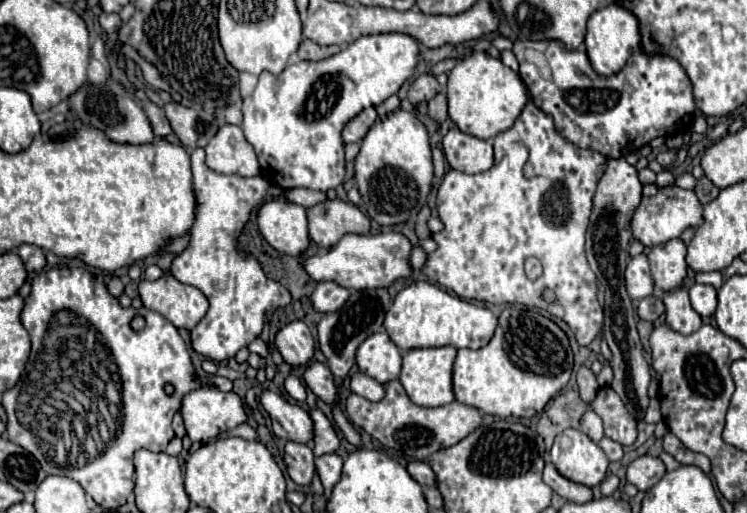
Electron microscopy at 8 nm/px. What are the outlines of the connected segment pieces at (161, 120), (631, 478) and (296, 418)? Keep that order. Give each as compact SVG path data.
M136 91L134 99L142 103L142 107L144 107L144 111L146 111L146 115L148 115L148 119L150 119L150 125L152 125L154 133L156 133L158 137L162 137L162 139L170 137L170 135L172 135L172 127L170 127L170 123L168 123L168 119L166 119L164 111L162 111L160 107L156 107L154 103L150 103L150 101L148 101L148 97L144 95L144 91Z
M638 457L628 465L626 471L626 481L636 485L638 491L648 491L654 483L658 483L658 479L662 479L662 475L666 473L664 463L658 457Z
M264 391L260 403L270 415L274 435L298 443L308 443L312 439L312 419L308 411L282 399L274 391Z

